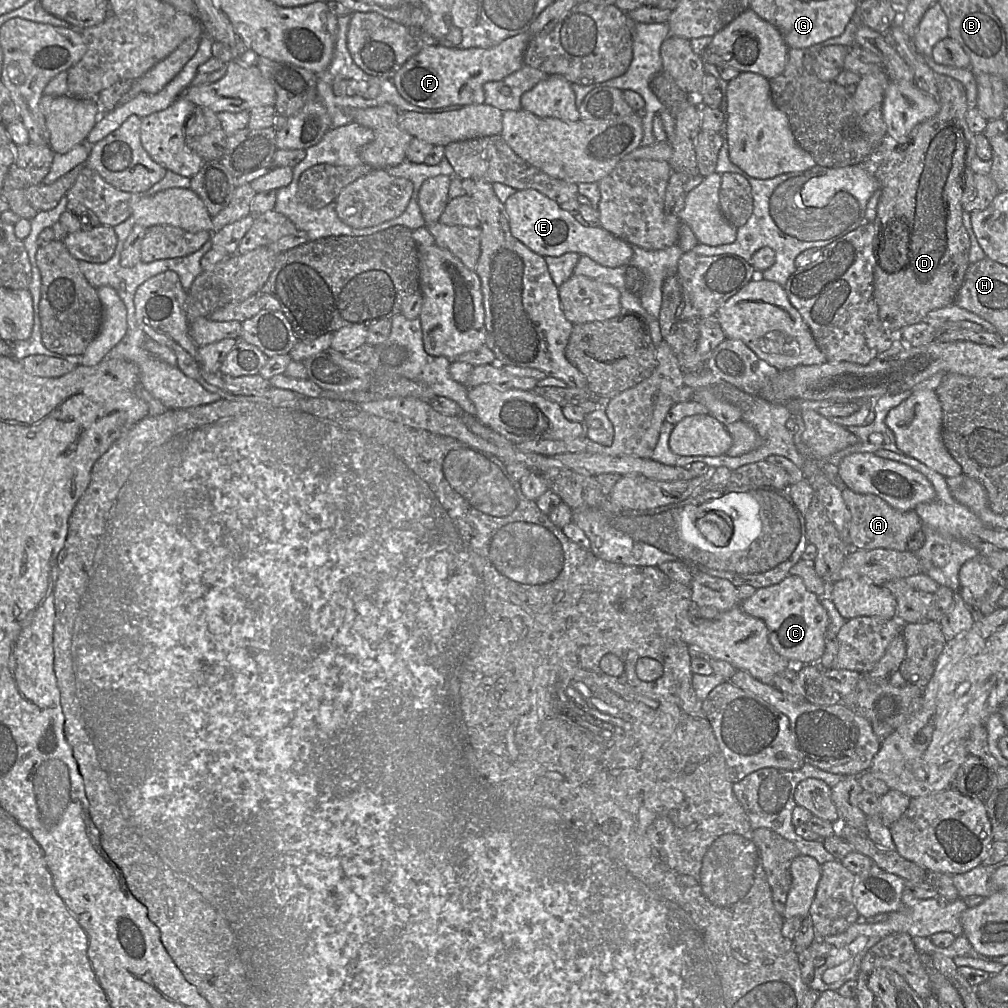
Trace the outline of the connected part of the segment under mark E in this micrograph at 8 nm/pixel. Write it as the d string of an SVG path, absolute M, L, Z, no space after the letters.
M534 189L516 191L504 204L511 234L530 250L543 257L559 257L575 252L590 257L598 264L616 268L628 265L633 257L632 246L598 224L581 225L554 200Z

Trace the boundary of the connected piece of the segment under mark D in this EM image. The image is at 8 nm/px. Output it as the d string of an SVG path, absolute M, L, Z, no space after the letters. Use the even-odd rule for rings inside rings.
M934 72L935 82L938 89L938 104L940 109L932 118L916 125L905 140L894 140L888 134L882 143L870 154L868 159L862 164L868 167L874 167L874 175L877 178L881 196L877 206L876 218L873 221L876 229L874 240L874 301L878 306L879 318L883 325L898 335L898 332L907 326L919 323L924 320L927 314L933 310L940 309L953 304L958 290L960 289L965 272L969 266L970 239L962 222L962 213L964 204L972 199L975 194L974 172L971 169L971 161L976 156L976 141L968 127L966 114L968 111L966 90L961 82Z

